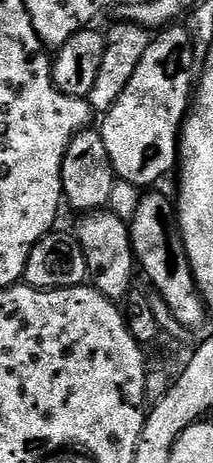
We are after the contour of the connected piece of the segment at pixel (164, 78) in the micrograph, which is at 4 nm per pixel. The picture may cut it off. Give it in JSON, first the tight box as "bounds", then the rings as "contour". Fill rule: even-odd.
{"bounds":[99,27,195,187],"contour":[[[169,27],[158,32],[155,39],[150,40],[147,51],[143,51],[143,59],[135,67],[131,79],[127,79],[127,87],[123,87],[123,95],[119,95],[116,103],[104,114],[99,132],[103,139],[103,147],[107,147],[109,162],[113,165],[114,174],[120,180],[136,186],[153,187],[160,177],[176,170],[179,165],[179,128],[191,108],[191,98],[195,93],[195,69],[193,73],[193,49],[189,46],[191,33],[185,27]]]}

